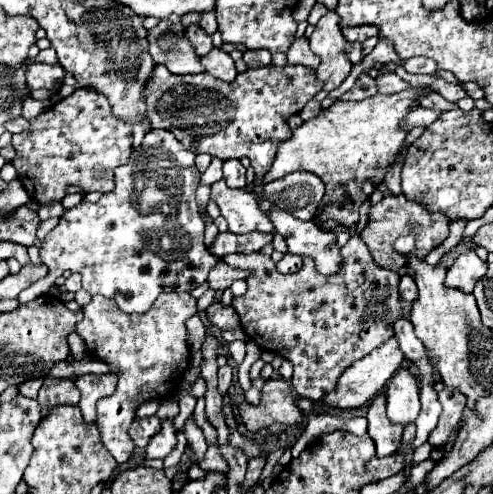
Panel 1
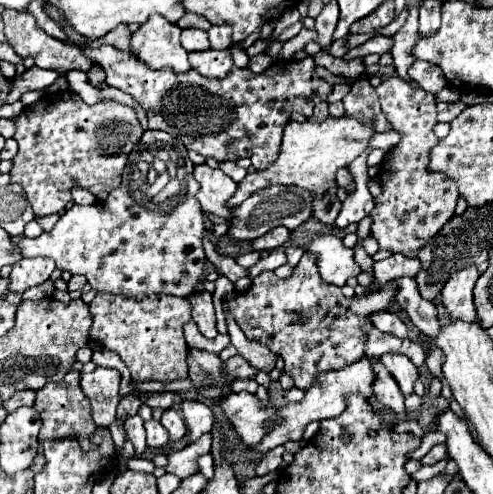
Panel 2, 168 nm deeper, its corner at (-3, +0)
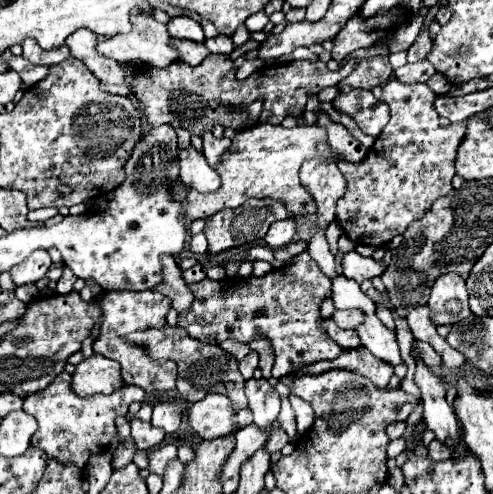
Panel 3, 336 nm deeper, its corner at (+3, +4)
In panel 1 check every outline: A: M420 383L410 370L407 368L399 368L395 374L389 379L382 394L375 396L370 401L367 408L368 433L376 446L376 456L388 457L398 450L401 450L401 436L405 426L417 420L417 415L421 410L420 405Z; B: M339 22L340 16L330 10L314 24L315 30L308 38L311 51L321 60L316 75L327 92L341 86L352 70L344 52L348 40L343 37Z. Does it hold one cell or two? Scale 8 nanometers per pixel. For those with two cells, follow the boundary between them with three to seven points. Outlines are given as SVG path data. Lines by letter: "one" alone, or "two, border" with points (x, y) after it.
A: two, border (383, 392), (386, 397), (386, 415), (392, 421), (401, 423), (404, 426)
B: one

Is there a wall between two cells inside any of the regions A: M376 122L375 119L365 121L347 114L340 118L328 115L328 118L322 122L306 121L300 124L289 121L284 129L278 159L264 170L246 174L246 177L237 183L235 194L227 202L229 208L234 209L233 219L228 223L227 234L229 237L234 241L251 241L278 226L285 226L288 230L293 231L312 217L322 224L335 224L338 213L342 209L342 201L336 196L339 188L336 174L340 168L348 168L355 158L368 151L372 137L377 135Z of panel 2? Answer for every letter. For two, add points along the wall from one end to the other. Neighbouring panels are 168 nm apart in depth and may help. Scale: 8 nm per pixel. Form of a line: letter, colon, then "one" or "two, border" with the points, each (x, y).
A: two, border (234, 209), (257, 189), (275, 183), (295, 184), (314, 194), (311, 211), (313, 216)

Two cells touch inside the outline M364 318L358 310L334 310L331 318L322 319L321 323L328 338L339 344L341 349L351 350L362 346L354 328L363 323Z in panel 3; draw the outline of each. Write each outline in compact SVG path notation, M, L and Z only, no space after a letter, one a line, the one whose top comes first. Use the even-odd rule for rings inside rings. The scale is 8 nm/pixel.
M334 310L331 320L342 329L354 329L364 321L363 313L358 310Z
M331 318L327 320L322 319L321 323L328 338L335 341L336 344L339 344L341 349L351 350L362 346L360 337L356 335L354 329L342 329L337 327L337 324L335 324L334 320L331 320Z

